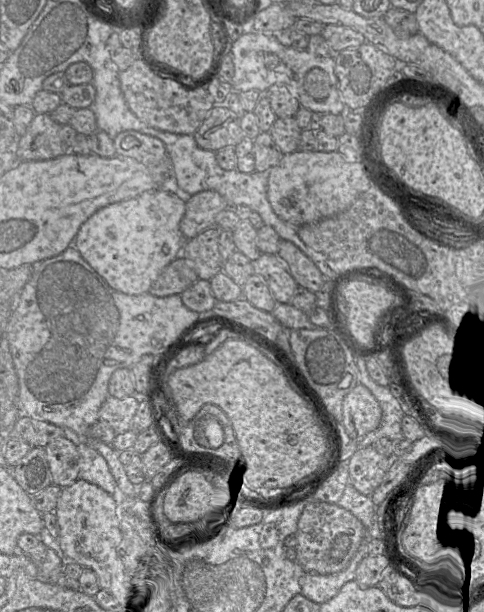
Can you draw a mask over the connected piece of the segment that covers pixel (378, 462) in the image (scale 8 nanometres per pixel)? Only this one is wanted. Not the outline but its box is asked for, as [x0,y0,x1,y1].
[348,446,394,496]

